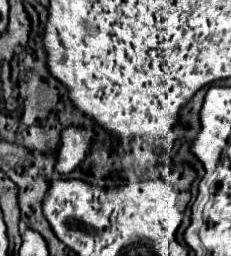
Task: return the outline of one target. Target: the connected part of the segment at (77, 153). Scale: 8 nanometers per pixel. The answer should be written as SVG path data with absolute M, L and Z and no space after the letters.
M68 128L64 130L64 138L62 138L62 148L56 160L56 172L60 176L70 174L74 170L74 166L86 158L86 152L90 148L92 142L92 132L90 130L80 130L80 128Z

